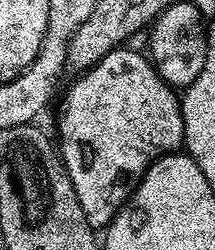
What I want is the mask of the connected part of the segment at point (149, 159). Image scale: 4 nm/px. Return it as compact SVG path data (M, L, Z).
M123 47L109 51L109 55L102 57L93 68L80 72L76 77L79 78L68 87L67 94L64 95L63 102L59 105L59 141L57 137L57 149L61 154L63 168L66 169L69 179L73 183L73 191L77 191L77 203L81 207L81 211L85 211L85 219L93 227L106 227L117 216L120 207L131 197L131 192L139 185L141 178L147 174L147 168L157 158L163 157L167 153L176 152L184 144L183 106L176 90L164 81L163 76L159 74L159 70L144 54L137 51L127 51Z

